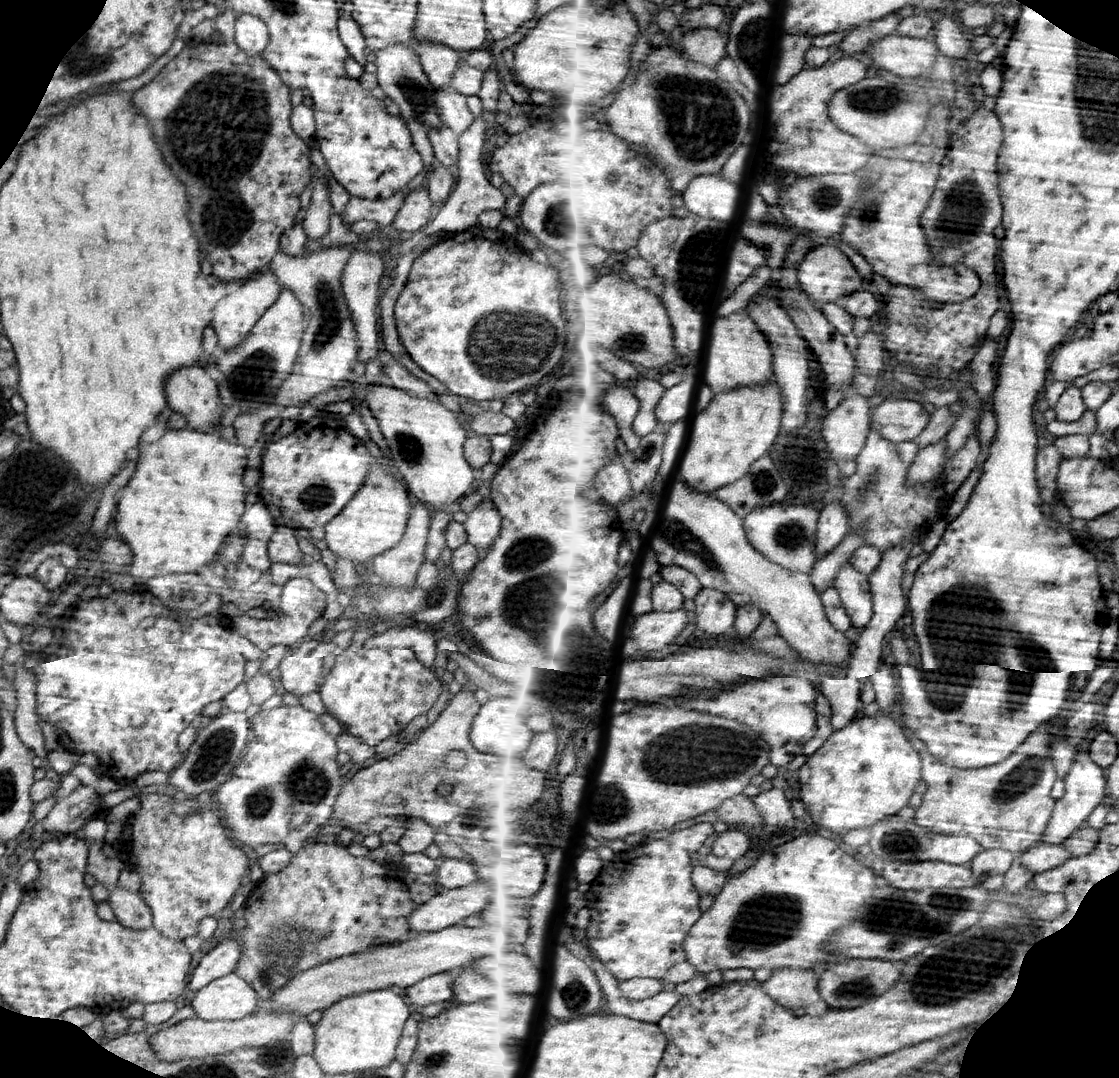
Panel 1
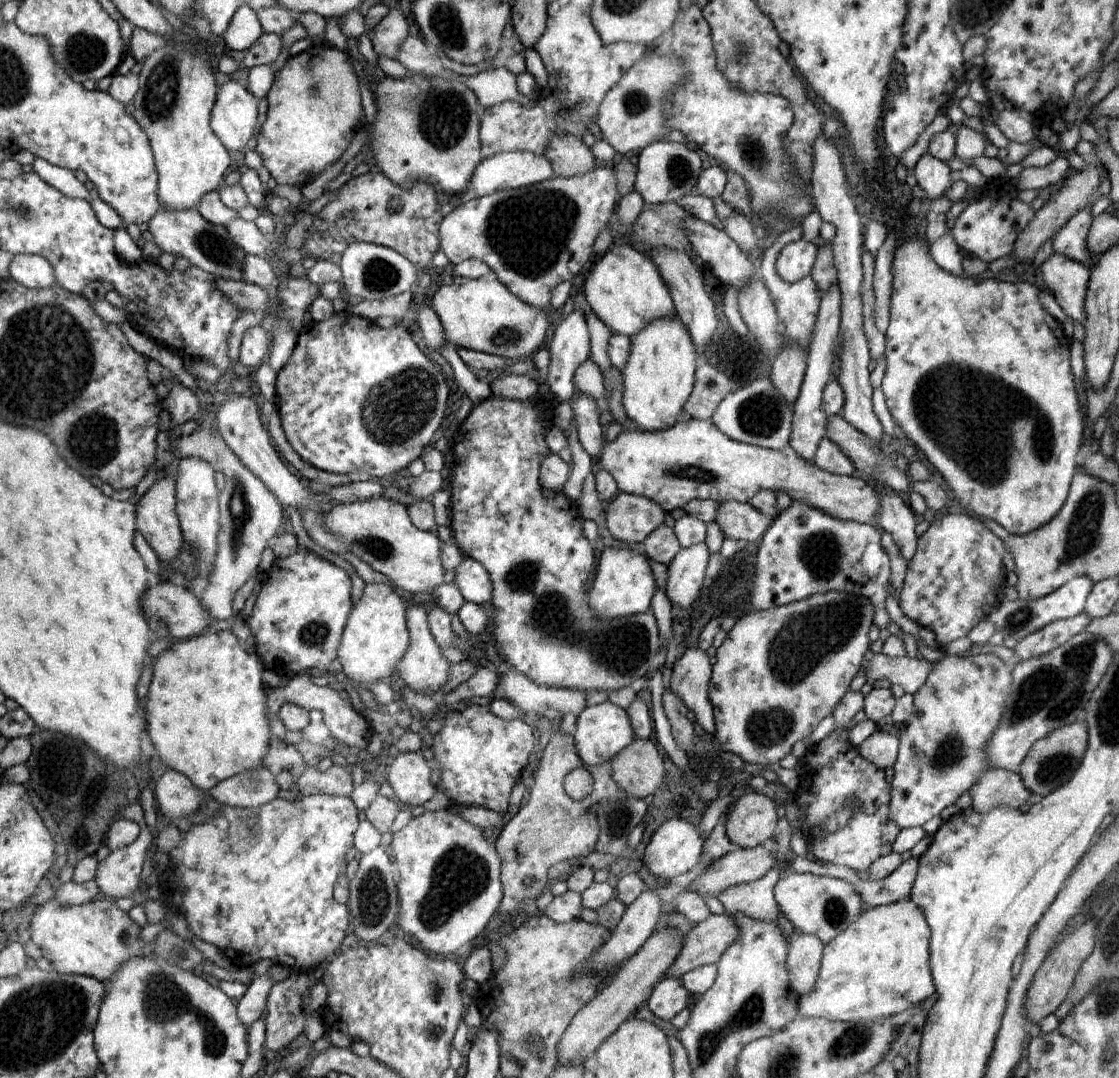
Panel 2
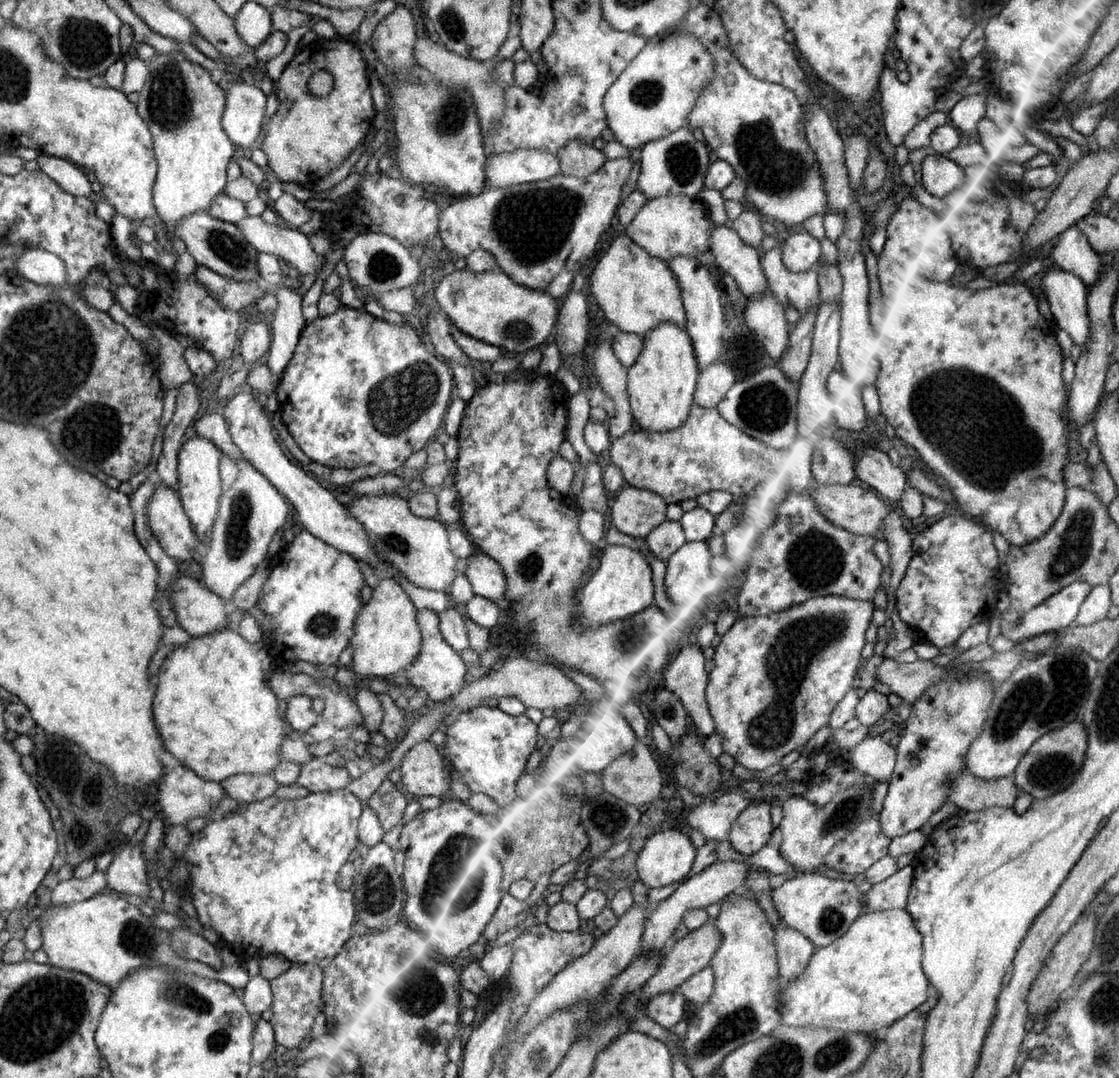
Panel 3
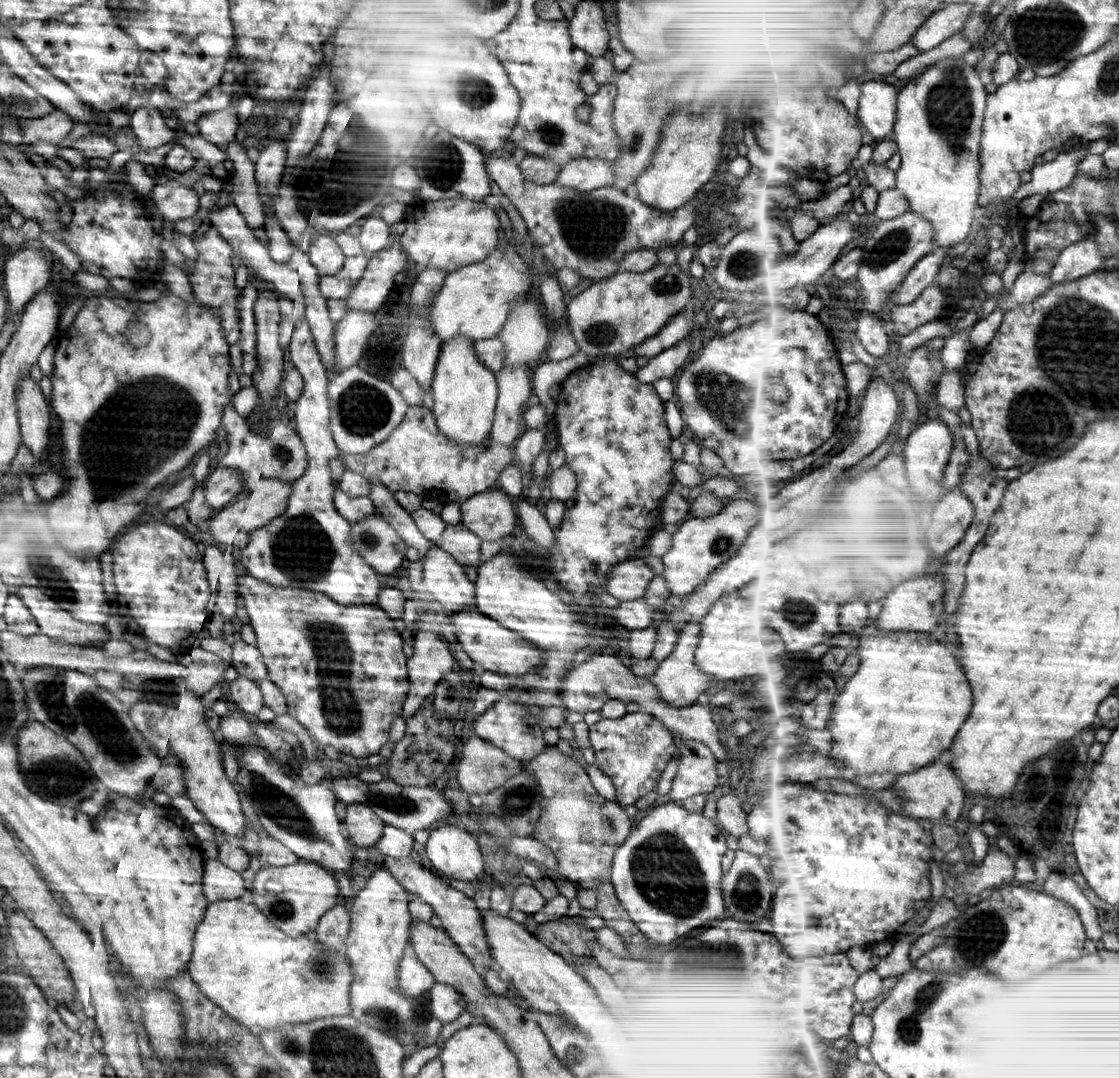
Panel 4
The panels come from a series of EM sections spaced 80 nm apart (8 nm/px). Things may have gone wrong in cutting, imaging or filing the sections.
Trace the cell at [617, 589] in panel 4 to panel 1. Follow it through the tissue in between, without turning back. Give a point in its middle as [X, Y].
[481, 523]

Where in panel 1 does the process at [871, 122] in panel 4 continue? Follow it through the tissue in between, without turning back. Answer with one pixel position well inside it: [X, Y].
[510, 2]

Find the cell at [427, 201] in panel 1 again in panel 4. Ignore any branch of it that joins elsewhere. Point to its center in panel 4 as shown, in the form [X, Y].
[870, 333]

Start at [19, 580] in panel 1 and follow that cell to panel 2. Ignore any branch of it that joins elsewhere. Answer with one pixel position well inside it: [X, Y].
[119, 876]

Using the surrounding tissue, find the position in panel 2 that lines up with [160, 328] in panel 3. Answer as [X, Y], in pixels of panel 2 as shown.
[156, 334]

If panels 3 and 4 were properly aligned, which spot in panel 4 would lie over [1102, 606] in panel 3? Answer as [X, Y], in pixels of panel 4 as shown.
[10, 615]

